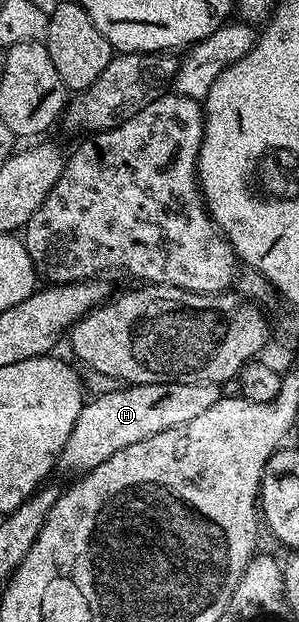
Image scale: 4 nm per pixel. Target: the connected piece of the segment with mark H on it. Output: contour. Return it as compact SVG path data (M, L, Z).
M132 383L130 385L120 386L120 391L107 391L104 395L99 395L96 399L88 398L84 402L81 413L77 417L77 425L73 425L73 433L69 437L69 441L65 441L65 449L61 449L58 470L63 471L79 471L75 473L86 473L92 471L97 465L101 465L101 461L109 461L109 457L113 457L113 453L121 453L121 449L125 449L129 445L137 445L137 441L145 441L145 437L153 437L157 433L165 433L165 429L173 429L177 425L185 425L185 421L193 421L193 417L205 413L205 409L210 409L212 405L217 405L217 401L221 398L221 387L218 383Z

